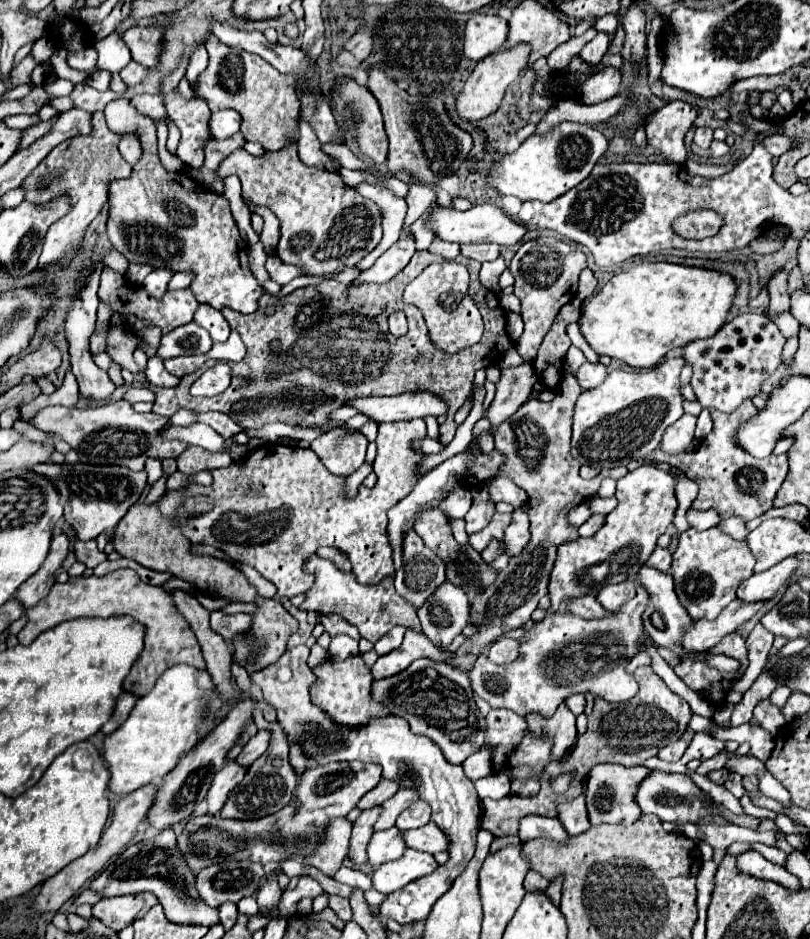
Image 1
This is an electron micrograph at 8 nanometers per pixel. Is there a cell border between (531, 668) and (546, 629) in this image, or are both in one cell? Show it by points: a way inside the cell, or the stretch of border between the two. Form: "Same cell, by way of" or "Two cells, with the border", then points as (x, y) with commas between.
Same cell, by way of (532, 649)

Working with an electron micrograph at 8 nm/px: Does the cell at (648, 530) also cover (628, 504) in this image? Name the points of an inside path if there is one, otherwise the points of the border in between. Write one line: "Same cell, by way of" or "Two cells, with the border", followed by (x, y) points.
Same cell, by way of (635, 517)

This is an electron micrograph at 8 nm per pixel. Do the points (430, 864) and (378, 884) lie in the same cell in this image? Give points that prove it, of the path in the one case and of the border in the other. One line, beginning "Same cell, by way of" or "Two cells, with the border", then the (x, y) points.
Same cell, by way of (404, 868)

